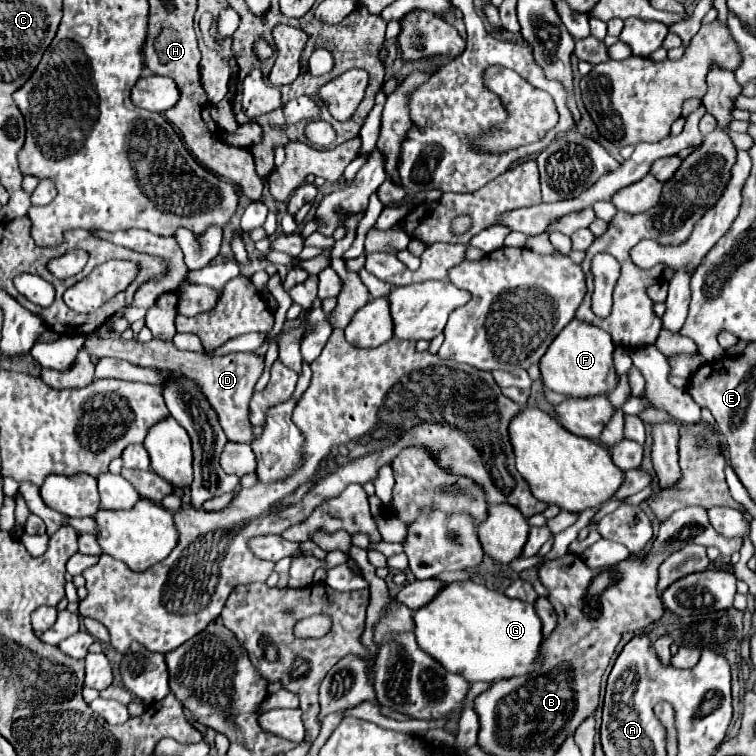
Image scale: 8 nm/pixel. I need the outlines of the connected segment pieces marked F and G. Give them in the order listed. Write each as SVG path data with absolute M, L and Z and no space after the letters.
M574 319L574 323L570 323L570 327L566 327L566 331L562 331L562 335L558 335L558 339L554 339L544 353L544 359L540 361L542 381L548 389L572 399L608 395L618 385L612 351L614 345L610 345L610 335L598 327L590 327L588 323L578 323L578 319Z
M474 581L450 583L450 587L446 587L446 591L438 595L438 599L434 599L432 603L416 611L414 621L416 621L414 633L416 633L418 645L428 655L438 659L438 663L442 663L446 671L458 673L470 683L476 683L476 681L494 683L494 681L502 681L518 675L528 675L532 671L538 671L542 665L540 649L544 643L544 635L542 635L542 621L536 615L534 607L526 601L510 599L504 593L492 591L480 583L474 583Z

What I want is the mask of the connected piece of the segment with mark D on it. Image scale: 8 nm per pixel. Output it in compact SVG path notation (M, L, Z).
M90 335L86 337L84 345L90 351L90 357L94 361L102 357L116 357L140 367L152 367L158 371L182 371L184 375L190 375L196 383L200 383L212 407L218 411L218 417L222 419L222 427L226 431L228 441L250 443L254 439L252 423L248 419L250 415L248 405L254 395L254 385L262 375L264 357L258 357L254 353L228 353L220 357L208 357L204 353L176 349L172 341L162 341L158 337L152 337L152 341L148 343L140 343L138 339L96 339L94 335Z

